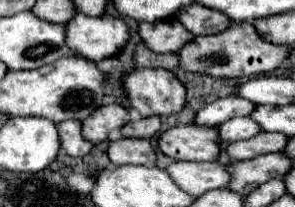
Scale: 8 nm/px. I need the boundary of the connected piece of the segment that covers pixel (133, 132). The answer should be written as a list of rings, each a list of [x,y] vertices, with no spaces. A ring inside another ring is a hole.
[[[149,116],[149,118],[141,118],[137,122],[129,122],[127,126],[121,128],[121,134],[126,138],[151,138],[159,132],[159,128],[161,128],[159,116]]]

